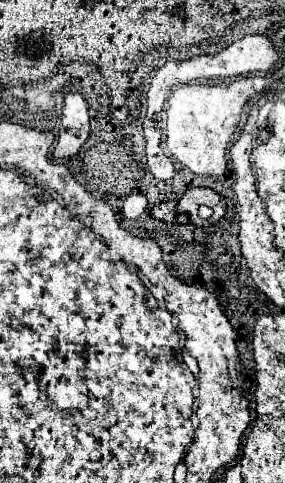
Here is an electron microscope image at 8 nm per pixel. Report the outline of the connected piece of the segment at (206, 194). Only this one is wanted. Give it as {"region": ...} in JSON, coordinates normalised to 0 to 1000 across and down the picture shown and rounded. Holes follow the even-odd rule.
{"region":[[[660,391],[632,416],[625,416],[625,437],[632,441],[660,441],[667,445],[667,458],[695,470],[709,466],[744,466],[758,458],[772,458],[793,441],[793,416],[779,404],[765,404],[751,391]],[[702,424],[730,424],[751,441],[737,453],[702,453],[695,449],[695,429]]]}

